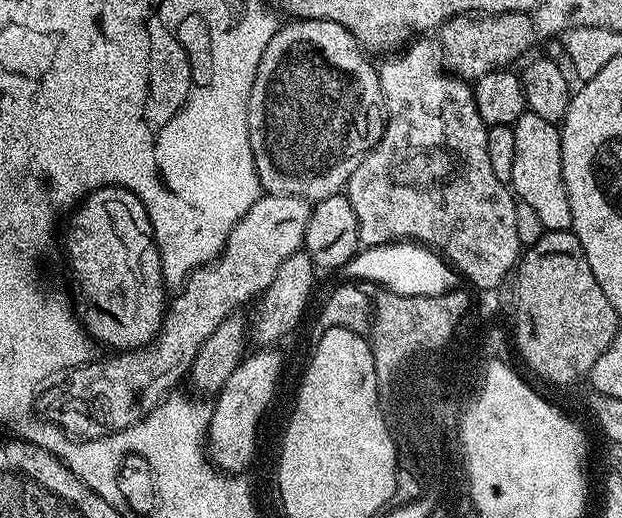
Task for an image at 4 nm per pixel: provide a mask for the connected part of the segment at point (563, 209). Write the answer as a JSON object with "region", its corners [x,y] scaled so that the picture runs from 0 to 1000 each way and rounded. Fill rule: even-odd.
{"region":[[[846,214],[834,222],[826,237],[828,253],[828,324],[822,330],[822,365],[833,390],[847,392],[867,415],[876,446],[920,444],[918,392],[912,384],[912,361],[905,353],[902,328],[902,253],[891,236],[871,230],[870,224]]]}

